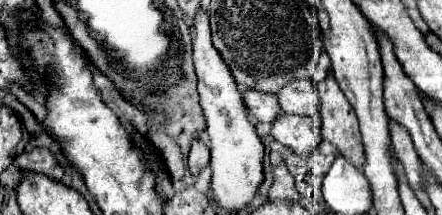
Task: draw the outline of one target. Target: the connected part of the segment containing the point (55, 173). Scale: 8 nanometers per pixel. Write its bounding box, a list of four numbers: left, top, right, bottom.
[16,147,64,181]

